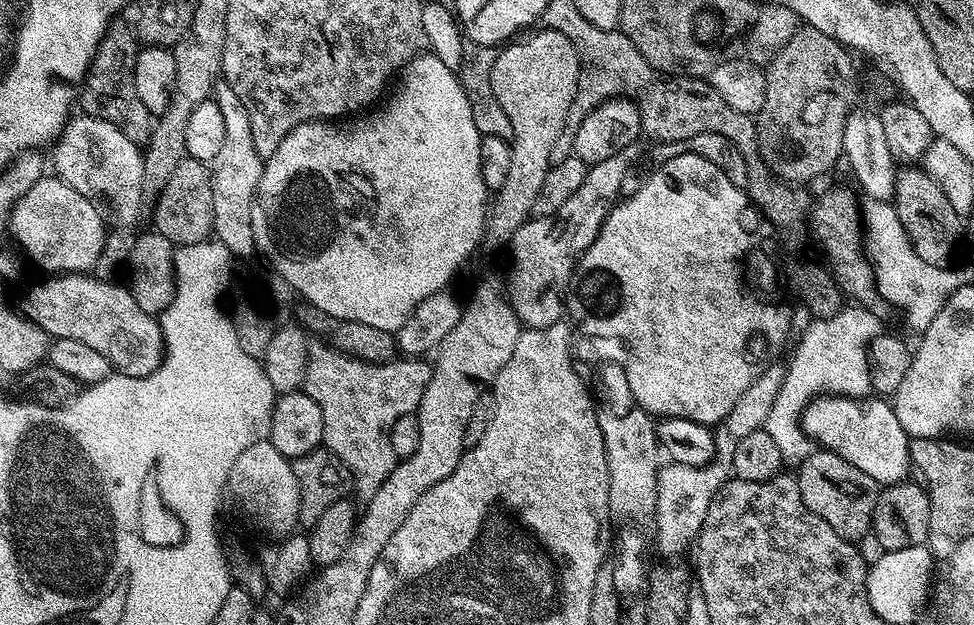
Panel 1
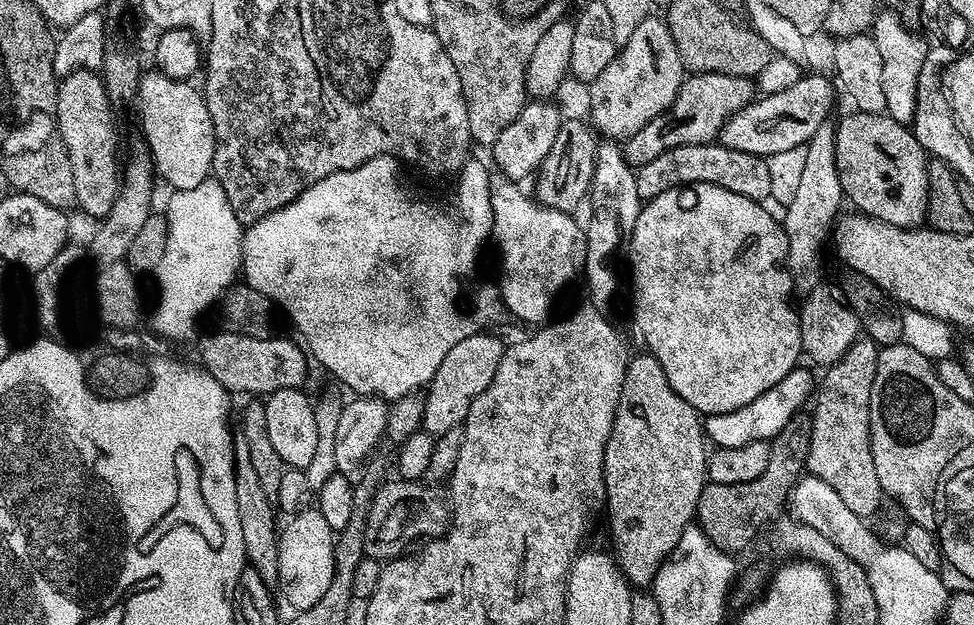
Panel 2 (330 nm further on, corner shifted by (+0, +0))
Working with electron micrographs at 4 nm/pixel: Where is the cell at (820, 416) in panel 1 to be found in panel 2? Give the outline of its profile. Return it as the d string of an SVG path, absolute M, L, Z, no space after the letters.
M797 366L792 369L790 374L786 374L786 378L782 378L780 384L776 384L770 390L766 390L758 398L754 398L754 402L750 402L746 406L742 406L738 410L733 412L713 412L703 421L702 427L704 430L705 437L709 441L713 440L713 445L716 448L729 448L730 446L746 446L746 442L751 440L767 440L769 442L775 440L776 435L784 429L789 422L792 421L792 417L797 415L801 411L800 408L804 403L809 400L814 392L814 384L812 388L812 376L807 372L803 366Z

